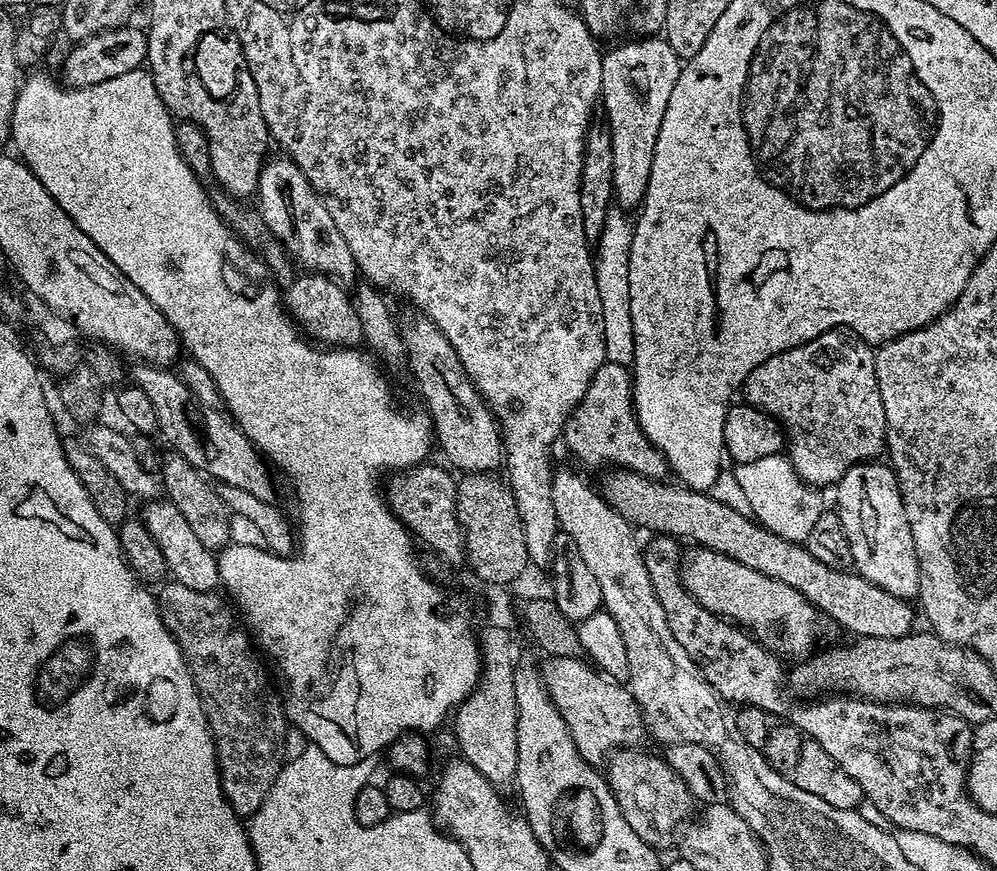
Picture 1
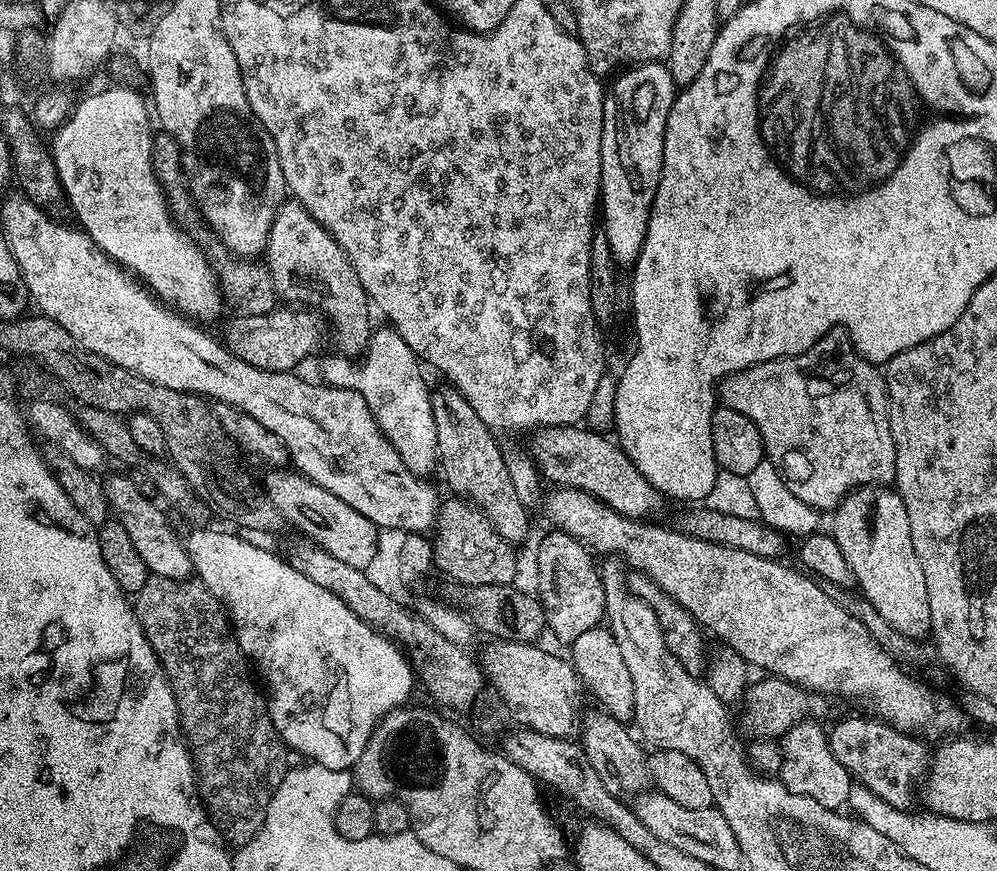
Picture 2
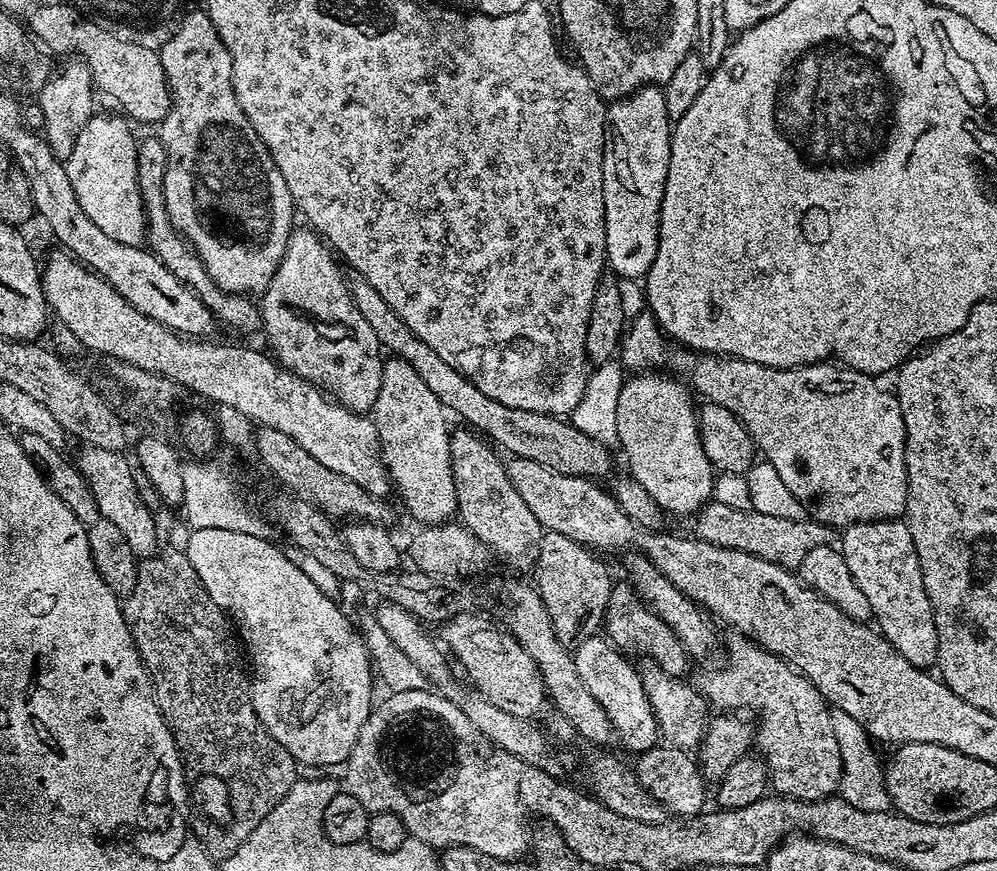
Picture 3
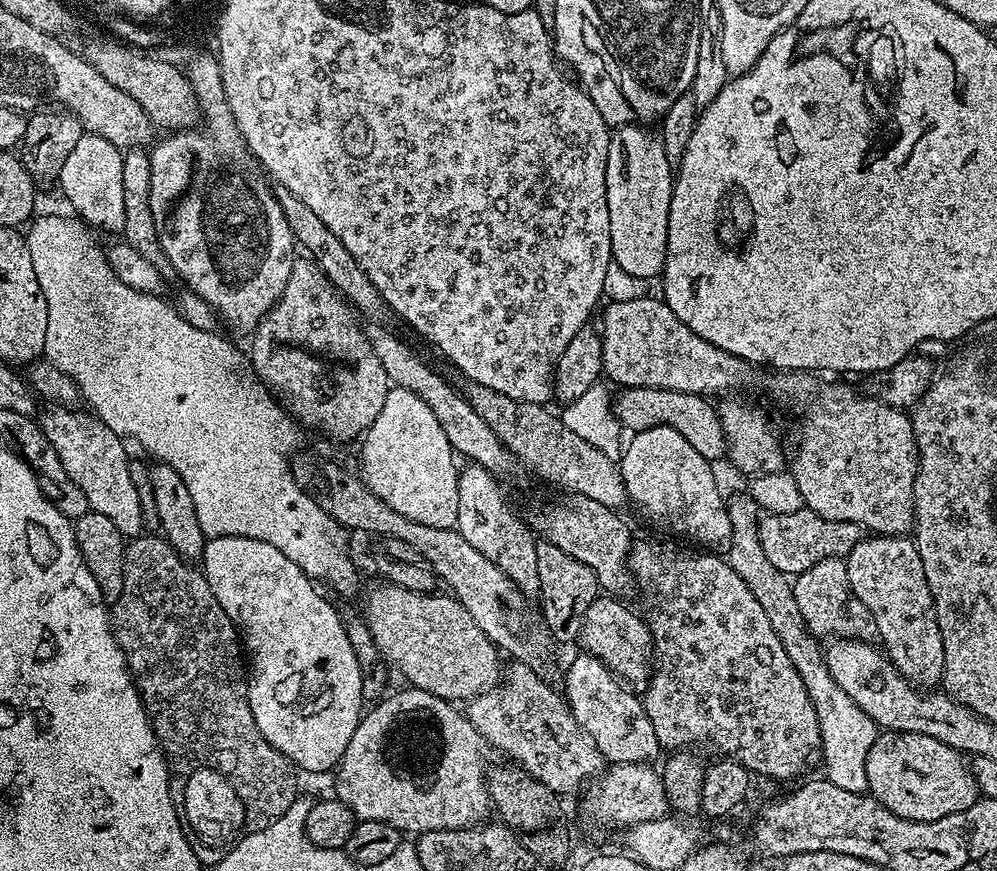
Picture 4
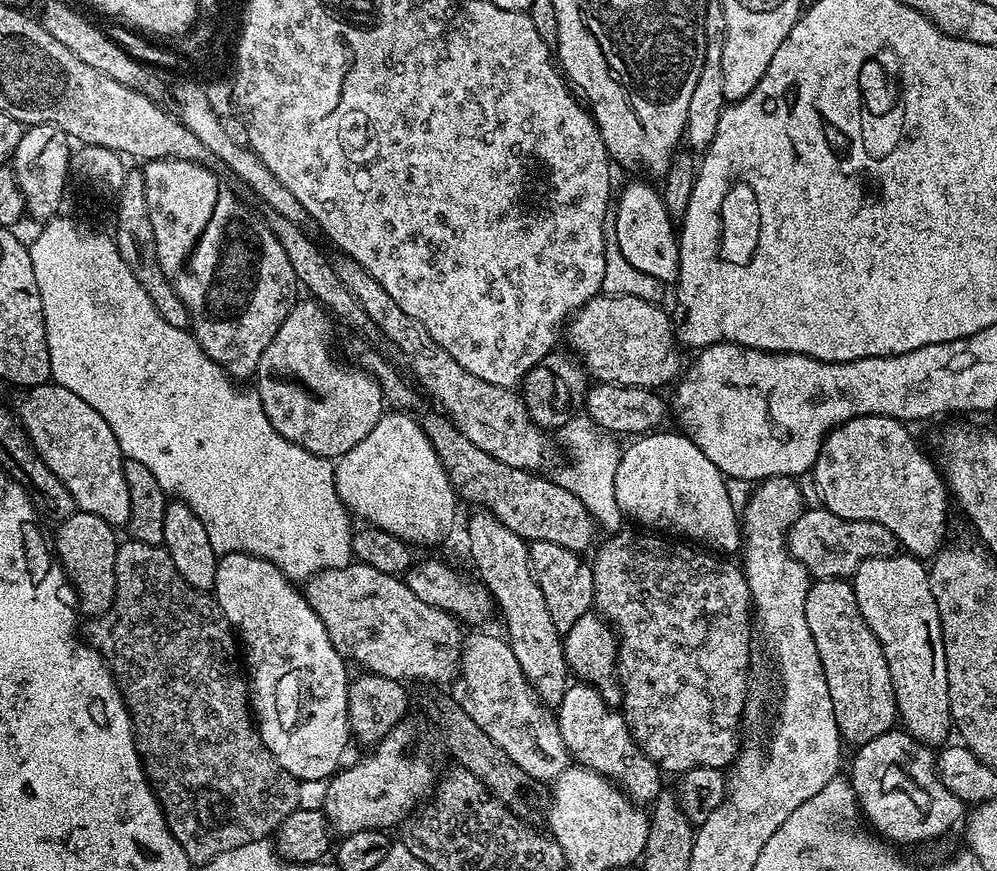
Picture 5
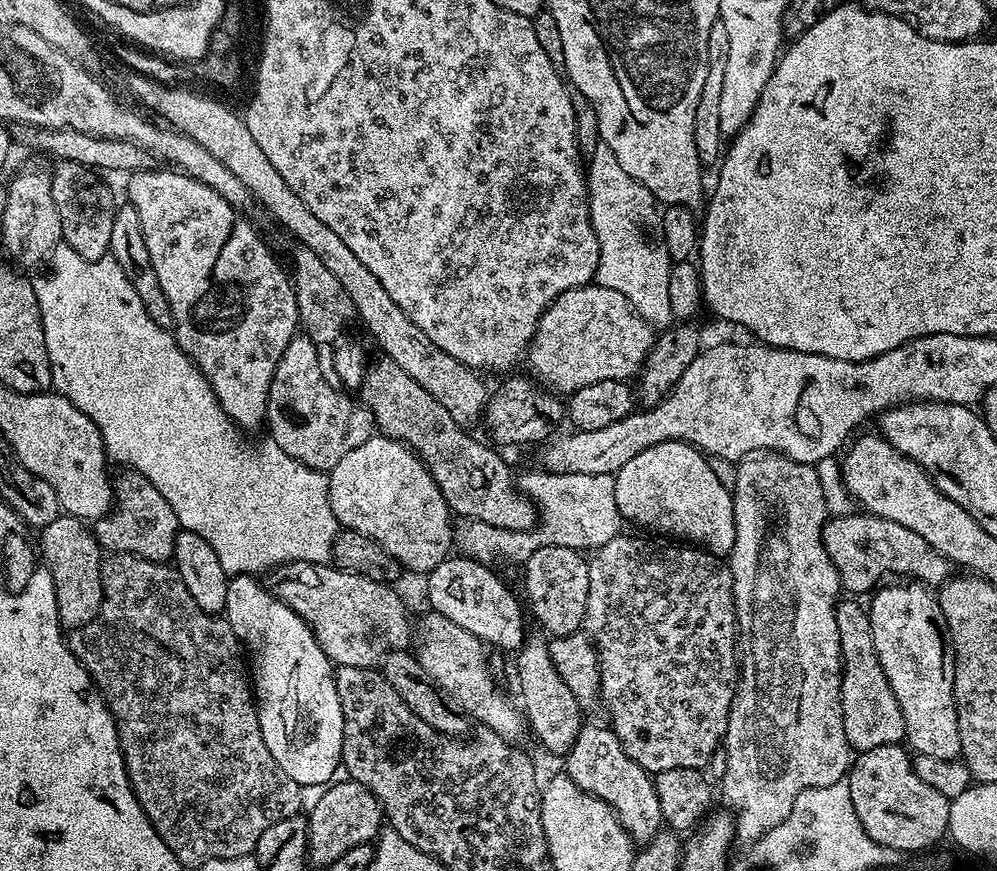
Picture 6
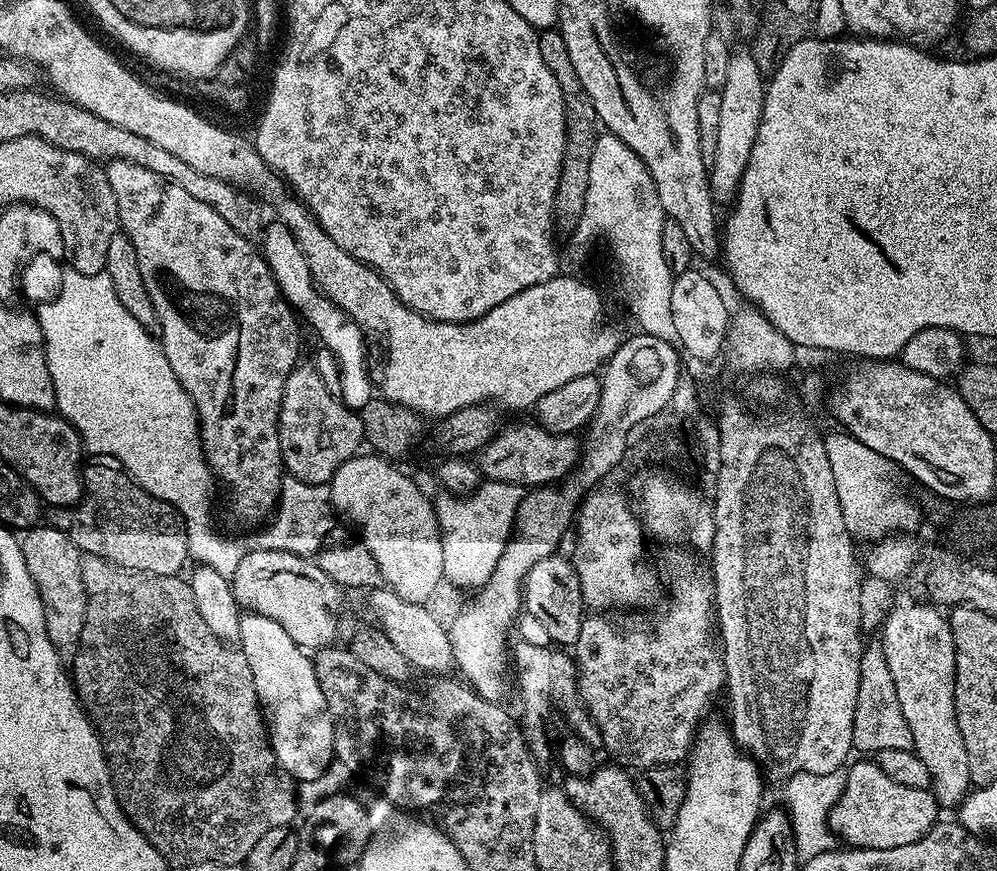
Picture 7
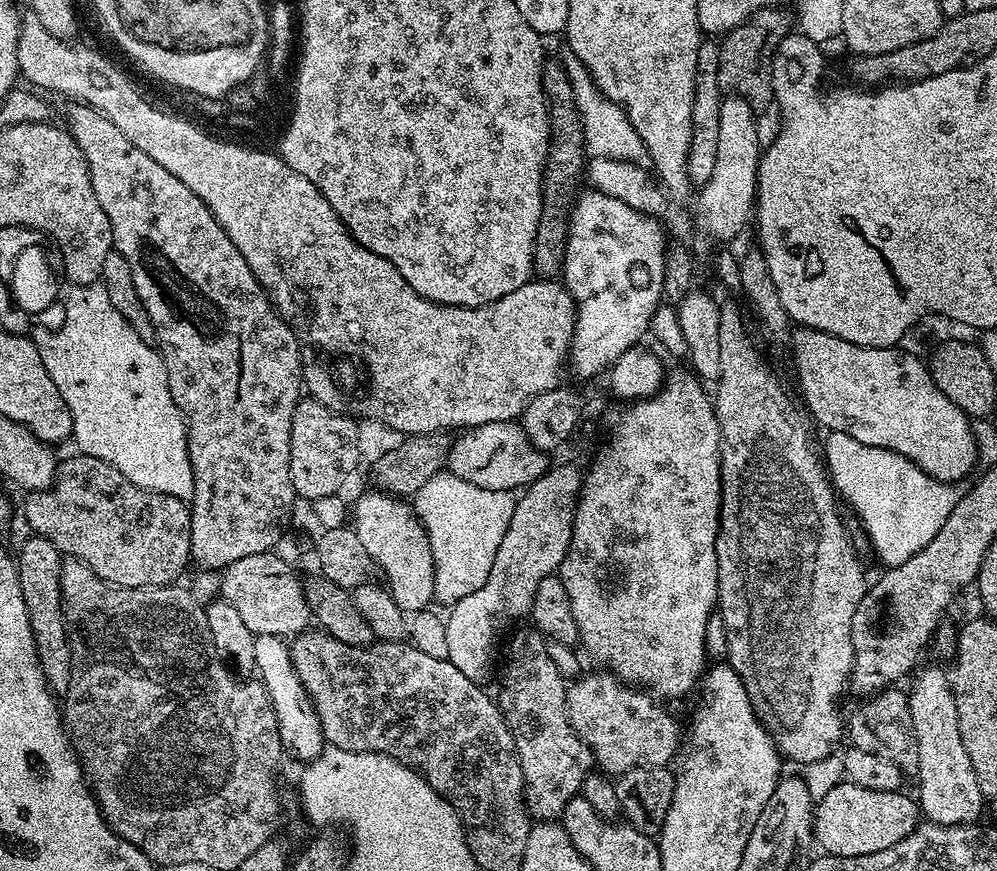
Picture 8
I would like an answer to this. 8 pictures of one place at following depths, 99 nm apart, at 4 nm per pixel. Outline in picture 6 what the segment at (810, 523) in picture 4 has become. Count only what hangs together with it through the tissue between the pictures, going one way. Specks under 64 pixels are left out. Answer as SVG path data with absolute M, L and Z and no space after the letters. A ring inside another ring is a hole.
M856 515L832 516L824 525L824 549L838 570L845 593L871 593L885 578L911 578L929 586L939 586L950 579L950 561L938 554L926 538L881 516Z

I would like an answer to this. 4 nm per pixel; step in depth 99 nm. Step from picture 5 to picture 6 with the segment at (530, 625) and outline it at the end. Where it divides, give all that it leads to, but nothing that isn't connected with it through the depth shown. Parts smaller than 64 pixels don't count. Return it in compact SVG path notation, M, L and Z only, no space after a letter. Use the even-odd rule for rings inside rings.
M529 635L514 656L516 658L516 680L520 683L521 701L519 700L519 703L522 705L524 719L531 735L533 732L540 739L540 744L546 751L564 758L574 746L576 736L581 730L582 710L570 691L570 686L562 682L562 674L554 670L548 640L543 635L540 636Z

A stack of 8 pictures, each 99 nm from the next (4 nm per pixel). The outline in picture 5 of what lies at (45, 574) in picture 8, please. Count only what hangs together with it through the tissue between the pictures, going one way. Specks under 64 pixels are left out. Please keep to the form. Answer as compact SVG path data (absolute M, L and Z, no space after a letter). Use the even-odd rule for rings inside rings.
M77 510L70 514L70 518L59 521L55 525L56 544L54 540L54 555L60 561L61 568L66 573L66 580L69 585L76 587L76 596L80 599L79 611L85 612L85 617L95 618L102 615L114 602L114 590L116 589L116 575L114 574L114 558L116 557L117 529L106 522L106 518L98 518L98 514L81 512Z

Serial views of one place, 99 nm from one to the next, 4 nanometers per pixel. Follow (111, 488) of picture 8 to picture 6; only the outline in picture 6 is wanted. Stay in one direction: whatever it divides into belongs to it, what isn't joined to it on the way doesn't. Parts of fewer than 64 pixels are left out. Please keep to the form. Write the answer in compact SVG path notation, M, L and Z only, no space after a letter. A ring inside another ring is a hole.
M124 470L114 480L114 503L112 509L94 524L94 535L101 549L109 553L128 552L159 564L171 561L176 533L181 531L170 502L158 494L158 486L142 474Z

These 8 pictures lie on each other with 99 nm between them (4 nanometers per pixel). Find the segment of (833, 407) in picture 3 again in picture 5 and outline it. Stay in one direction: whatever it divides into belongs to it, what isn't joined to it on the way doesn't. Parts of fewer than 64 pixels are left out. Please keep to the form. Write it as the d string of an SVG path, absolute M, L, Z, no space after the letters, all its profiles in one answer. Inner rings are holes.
M601 294L587 300L578 311L573 312L566 324L567 347L583 361L589 377L605 384L625 384L639 388L663 389L663 384L671 385L681 375L681 345L676 338L676 329L671 315L662 310L659 303L643 301L630 296L609 296ZM859 416L832 429L824 440L816 459L814 473L823 507L847 520L878 522L904 544L917 558L931 558L945 547L944 535L948 532L948 504L950 493L937 465L924 457L914 437L908 433L909 425L889 416Z

